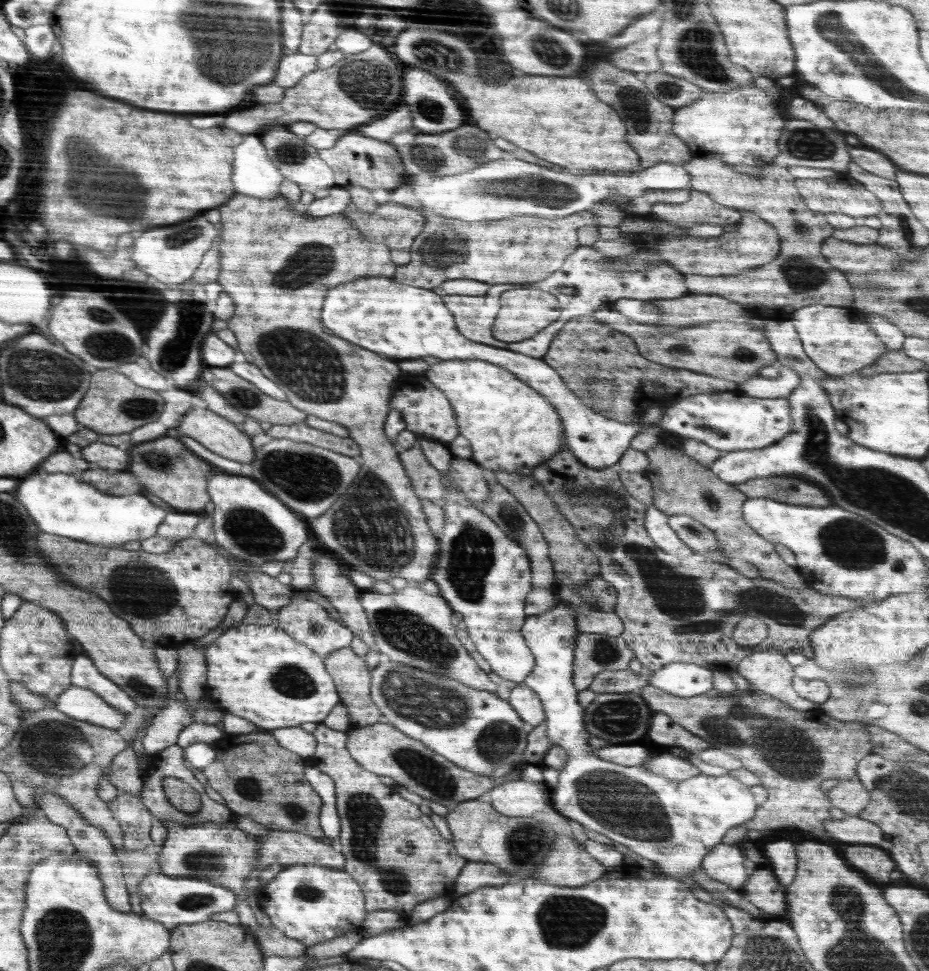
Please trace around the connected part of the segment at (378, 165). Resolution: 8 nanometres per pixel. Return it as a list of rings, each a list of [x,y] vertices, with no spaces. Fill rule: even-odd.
[[[350,132],[342,135],[334,146],[318,150],[319,157],[333,170],[335,185],[346,187],[349,184],[359,184],[366,188],[396,188],[404,184],[404,168],[400,155],[394,146],[378,142],[374,138],[366,138],[362,134]]]

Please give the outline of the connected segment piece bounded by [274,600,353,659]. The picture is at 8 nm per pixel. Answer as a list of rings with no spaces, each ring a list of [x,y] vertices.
[[[308,600],[290,602],[290,604],[282,607],[274,614],[274,624],[324,659],[335,650],[350,647],[353,637],[353,632],[346,625],[343,626],[338,620],[330,617],[326,608],[320,606],[318,602]]]

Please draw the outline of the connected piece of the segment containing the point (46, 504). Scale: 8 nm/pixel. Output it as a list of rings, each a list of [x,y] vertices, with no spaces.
[[[38,472],[20,482],[16,496],[24,500],[24,508],[36,518],[42,533],[65,536],[69,539],[104,545],[123,546],[132,540],[150,539],[164,522],[167,511],[154,505],[140,493],[128,496],[110,496],[96,490],[91,484],[74,478],[72,474]]]

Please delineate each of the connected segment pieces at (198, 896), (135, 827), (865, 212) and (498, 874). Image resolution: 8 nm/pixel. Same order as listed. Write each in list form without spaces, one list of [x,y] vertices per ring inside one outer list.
[[[163,873],[148,874],[138,884],[136,892],[140,896],[143,914],[155,921],[160,921],[169,931],[181,924],[204,922],[211,914],[226,912],[235,908],[236,895],[223,886],[212,884],[209,880],[187,877],[170,877]]]
[[[120,792],[110,802],[110,810],[123,830],[123,847],[126,850],[143,850],[152,844],[150,831],[156,818],[144,806],[140,796]]]
[[[848,174],[834,178],[795,179],[800,196],[814,212],[842,212],[848,216],[876,216],[880,212],[880,200],[868,192],[862,184],[856,184]]]
[[[468,861],[456,879],[454,896],[462,896],[482,887],[502,886],[511,879],[511,876],[490,862]]]

